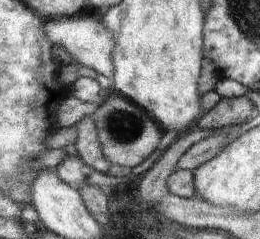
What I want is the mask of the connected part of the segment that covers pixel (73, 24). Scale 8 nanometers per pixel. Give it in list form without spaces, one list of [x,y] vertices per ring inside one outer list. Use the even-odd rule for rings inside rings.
[[[74,16],[44,21],[44,34],[48,42],[60,44],[62,48],[81,66],[88,66],[106,78],[112,78],[115,73],[114,50],[116,46],[115,34],[112,34],[104,20],[96,20],[90,16],[74,18]]]

